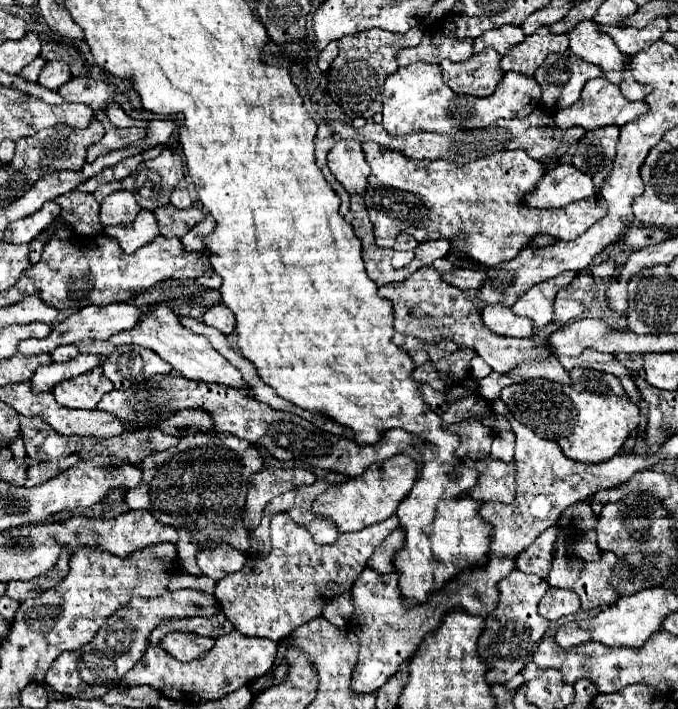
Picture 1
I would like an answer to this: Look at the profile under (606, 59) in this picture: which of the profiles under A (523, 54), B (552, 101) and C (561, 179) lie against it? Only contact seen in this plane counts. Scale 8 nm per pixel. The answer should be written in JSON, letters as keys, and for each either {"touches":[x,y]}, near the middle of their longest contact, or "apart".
{"A":{"touches":[569,40]},"B":{"touches":[587,61]},"C":"apart"}

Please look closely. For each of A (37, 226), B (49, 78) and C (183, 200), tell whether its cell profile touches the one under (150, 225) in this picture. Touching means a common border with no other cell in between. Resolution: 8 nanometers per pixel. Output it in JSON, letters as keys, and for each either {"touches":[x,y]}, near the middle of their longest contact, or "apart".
{"A":"apart","B":"apart","C":"apart"}

